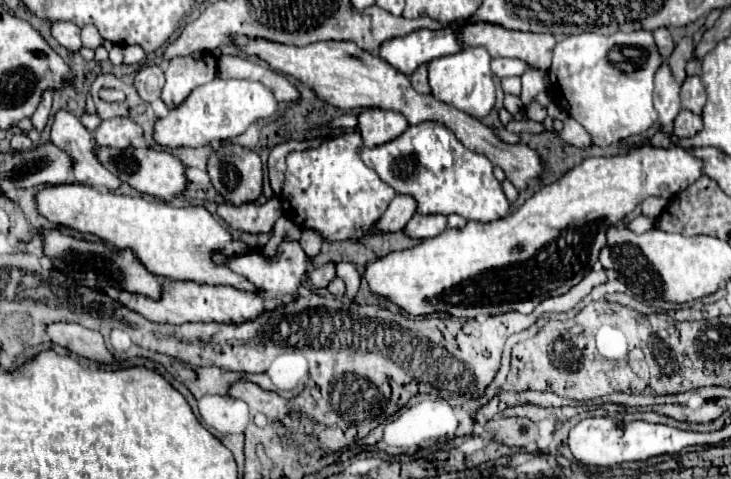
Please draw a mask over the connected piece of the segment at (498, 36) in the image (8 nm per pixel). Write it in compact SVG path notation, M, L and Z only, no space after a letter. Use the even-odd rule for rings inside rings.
M470 24L462 30L462 44L484 46L492 58L518 58L546 72L552 64L556 38L550 34L514 32L494 24Z

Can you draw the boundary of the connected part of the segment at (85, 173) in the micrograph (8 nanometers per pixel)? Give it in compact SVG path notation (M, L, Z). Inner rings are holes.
M70 112L56 114L50 130L50 140L54 146L68 152L76 182L94 186L98 190L116 190L120 186L118 176L114 176L98 160L98 144L94 136L82 126L76 116L70 116Z

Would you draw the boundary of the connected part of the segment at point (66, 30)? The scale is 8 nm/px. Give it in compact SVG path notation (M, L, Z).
M52 22L50 32L66 50L78 52L82 48L80 28L76 24L72 24L72 22Z

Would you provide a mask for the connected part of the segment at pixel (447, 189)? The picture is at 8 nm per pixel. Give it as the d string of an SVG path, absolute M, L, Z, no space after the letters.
M422 122L416 126L410 126L402 136L394 138L392 142L386 142L376 148L362 148L360 150L362 162L376 170L380 180L386 182L390 188L394 188L396 194L406 194L416 200L416 212L418 214L460 214L466 220L476 222L492 222L508 216L510 202L504 196L502 184L494 178L492 162L478 152L472 152L464 148L458 138L438 122Z

